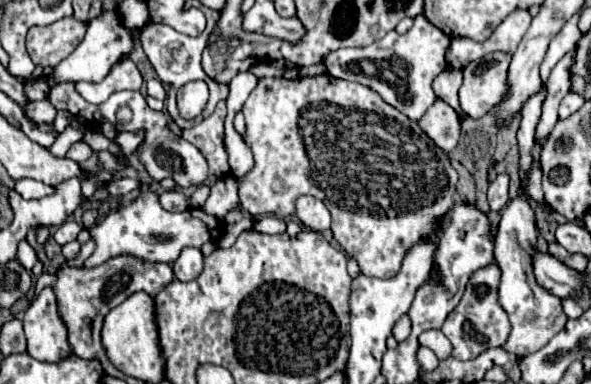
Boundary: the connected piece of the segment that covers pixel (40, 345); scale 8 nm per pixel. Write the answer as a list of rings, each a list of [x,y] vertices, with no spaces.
[[[43,288],[23,316],[27,336],[27,354],[41,362],[57,362],[71,356],[67,346],[67,328],[57,312],[57,300],[51,288]]]

